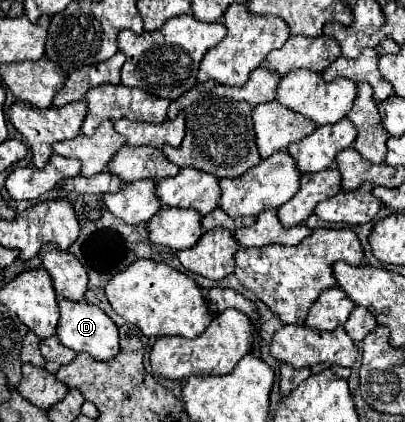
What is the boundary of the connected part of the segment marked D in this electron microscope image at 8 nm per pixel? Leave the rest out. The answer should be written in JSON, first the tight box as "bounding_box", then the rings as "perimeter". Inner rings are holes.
{"bounding_box":[56,299,120,361],"perimeter":[[[60,299],[58,311],[60,311],[60,323],[58,323],[56,337],[60,339],[62,345],[70,347],[76,353],[88,353],[90,357],[94,357],[98,361],[108,361],[120,351],[118,327],[100,307],[90,305],[90,303],[76,303],[76,301],[68,301],[68,299]]]}

